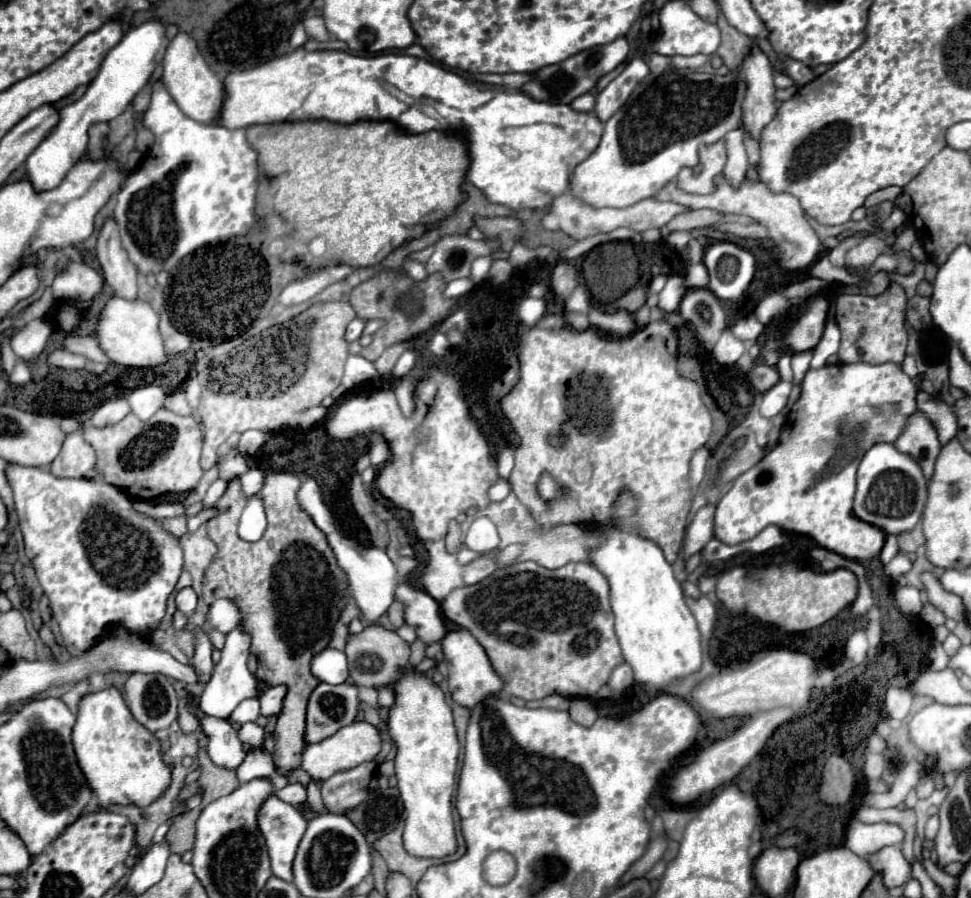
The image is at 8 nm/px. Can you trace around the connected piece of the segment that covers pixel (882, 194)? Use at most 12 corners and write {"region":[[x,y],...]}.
{"region":[[898,186],[882,188],[870,194],[864,206],[874,206],[884,200],[896,200],[902,192]]}

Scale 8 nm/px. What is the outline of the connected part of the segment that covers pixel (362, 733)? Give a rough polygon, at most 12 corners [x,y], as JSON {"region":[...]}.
{"region":[[352,722],[306,746],[300,768],[314,780],[374,760],[378,730]]}

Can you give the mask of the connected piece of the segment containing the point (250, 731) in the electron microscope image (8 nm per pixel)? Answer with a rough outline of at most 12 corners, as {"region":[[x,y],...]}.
{"region":[[254,722],[238,728],[238,738],[250,748],[262,748],[264,728]]}

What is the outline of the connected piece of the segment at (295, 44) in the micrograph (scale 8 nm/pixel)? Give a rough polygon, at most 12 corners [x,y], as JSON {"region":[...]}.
{"region":[[296,22],[290,48],[292,50],[302,48],[308,36],[304,32],[302,22]]}

